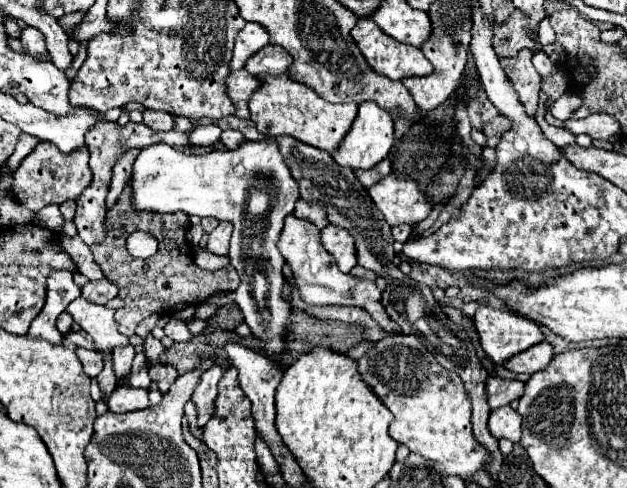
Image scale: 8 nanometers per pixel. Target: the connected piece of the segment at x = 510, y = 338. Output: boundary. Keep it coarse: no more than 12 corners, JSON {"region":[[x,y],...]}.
{"region":[[486,305],[474,323],[496,365],[544,341],[534,321]]}

